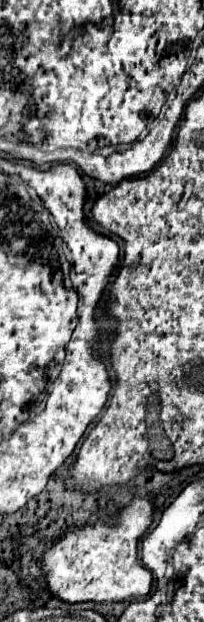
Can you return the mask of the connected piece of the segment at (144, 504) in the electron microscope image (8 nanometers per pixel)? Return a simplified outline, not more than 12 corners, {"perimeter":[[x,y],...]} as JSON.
{"perimeter":[[151,498],[69,530],[43,556],[67,604],[145,598]]}

